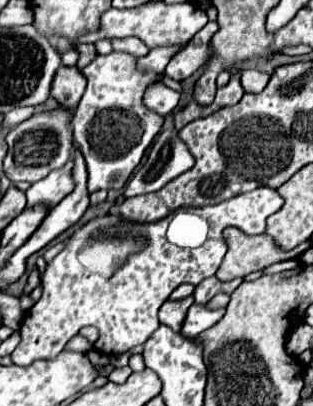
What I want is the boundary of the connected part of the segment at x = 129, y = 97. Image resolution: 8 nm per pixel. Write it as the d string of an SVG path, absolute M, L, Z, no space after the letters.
M125 52L97 56L85 68L79 68L79 72L87 78L87 90L71 124L73 138L83 152L89 172L87 188L89 192L111 188L121 190L163 126L163 116L143 104L145 90L151 84L161 82L163 74L139 68L137 58Z

